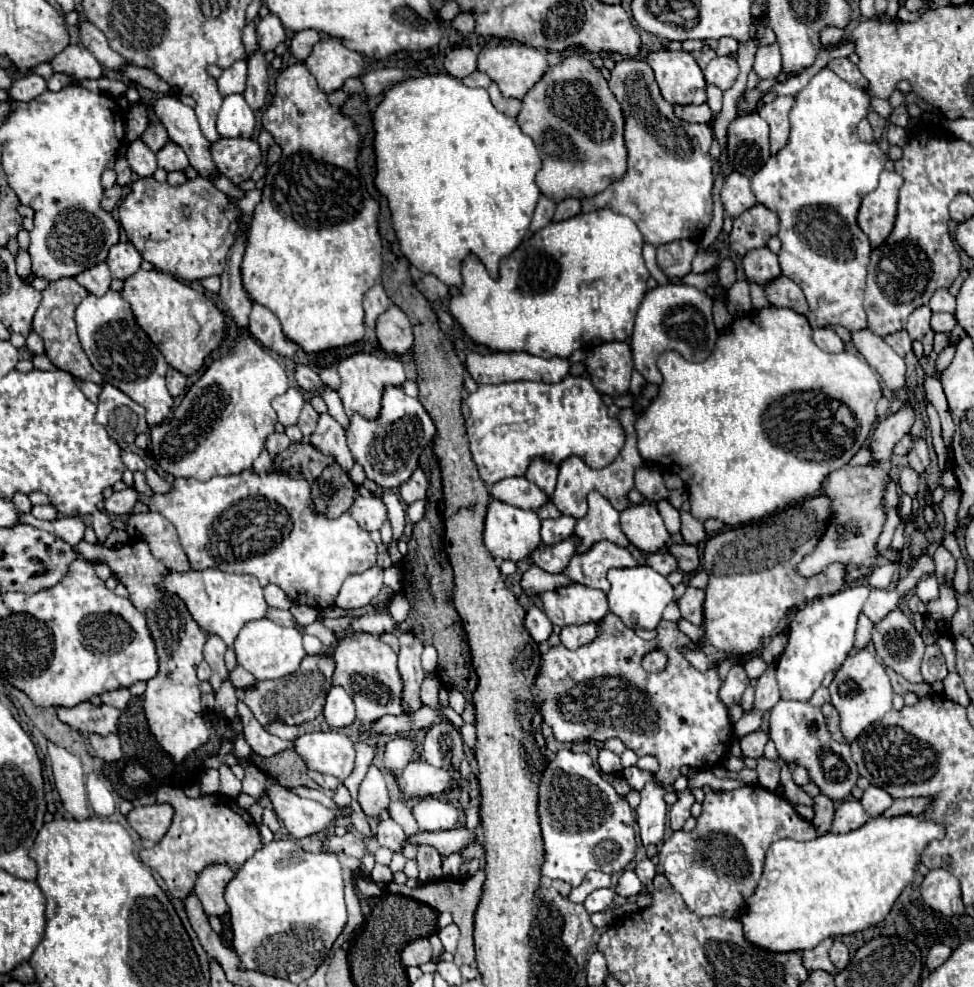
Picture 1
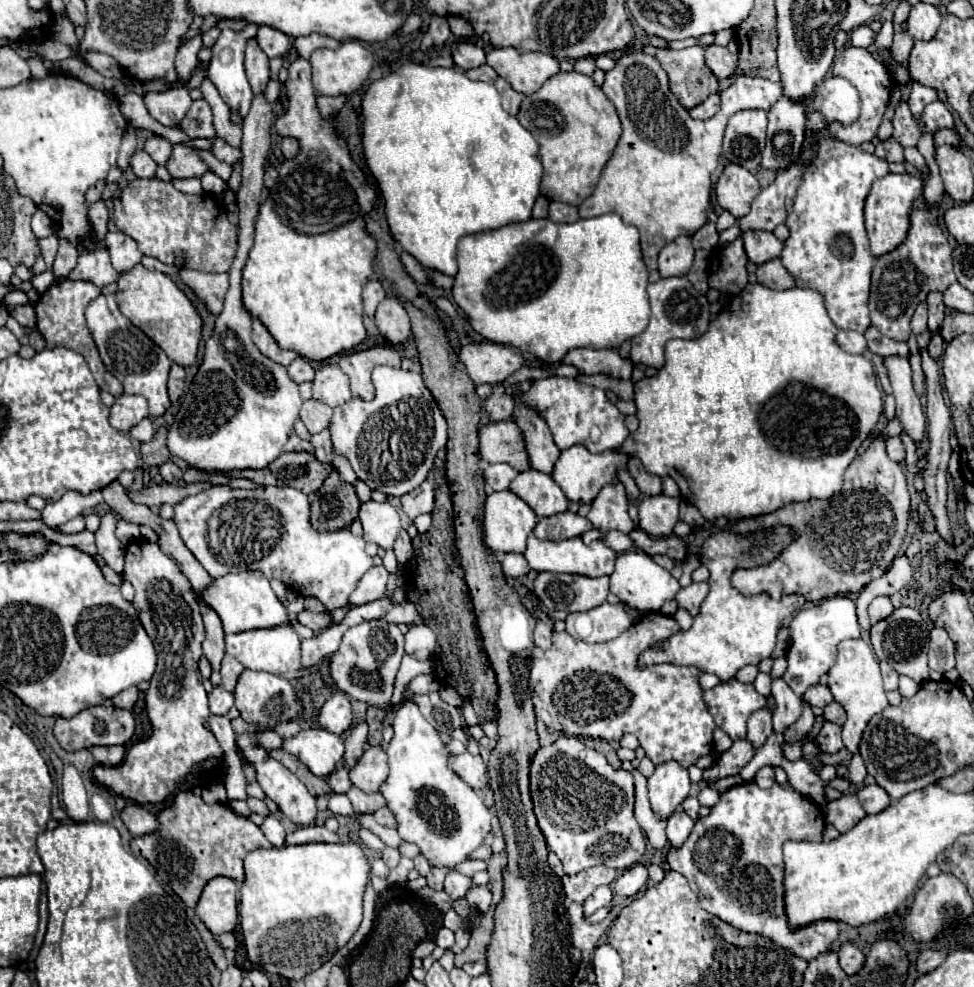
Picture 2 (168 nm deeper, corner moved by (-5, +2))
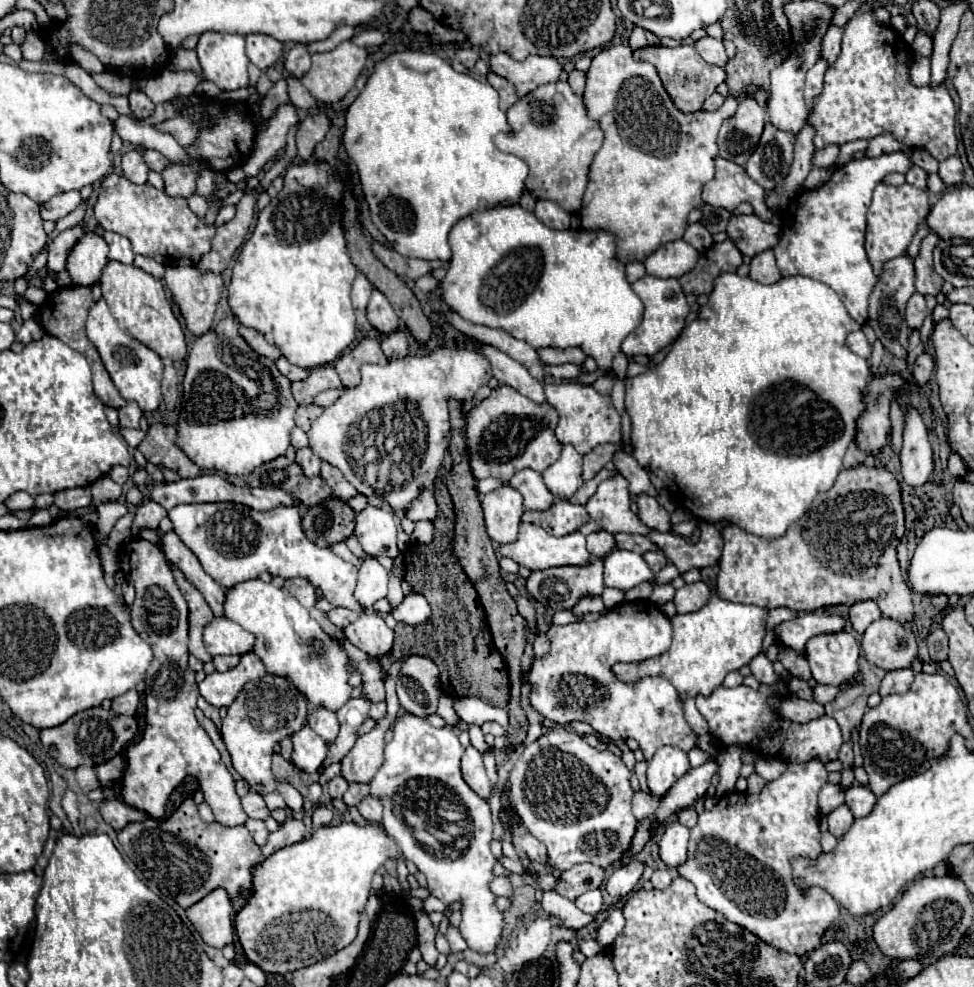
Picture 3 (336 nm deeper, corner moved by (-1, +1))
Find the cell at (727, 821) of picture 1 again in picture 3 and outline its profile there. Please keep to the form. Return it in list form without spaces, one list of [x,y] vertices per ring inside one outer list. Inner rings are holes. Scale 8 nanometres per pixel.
[[[822,761],[788,763],[784,775],[776,781],[766,783],[766,787],[758,795],[734,791],[718,797],[714,809],[698,815],[696,827],[690,829],[688,859],[680,867],[676,867],[682,877],[690,879],[696,885],[700,903],[722,913],[728,921],[742,925],[768,945],[800,957],[822,945],[826,929],[840,915],[838,903],[824,889],[810,889],[808,893],[800,891],[792,881],[790,869],[792,857],[818,857],[822,853],[818,827],[820,809],[816,797],[822,785],[826,785],[826,777],[828,773]]]

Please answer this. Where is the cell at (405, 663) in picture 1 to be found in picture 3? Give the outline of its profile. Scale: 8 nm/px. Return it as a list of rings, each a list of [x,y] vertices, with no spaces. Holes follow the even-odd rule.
[[[410,713],[398,717],[398,721],[392,725],[392,731],[394,739],[386,745],[384,751],[386,761],[370,783],[370,795],[378,797],[384,805],[382,827],[386,833],[390,833],[390,837],[396,839],[404,857],[426,875],[428,889],[434,897],[446,905],[462,901],[464,917],[458,929],[468,947],[482,953],[494,951],[502,933],[502,913],[496,909],[496,897],[488,889],[488,883],[494,879],[492,867],[496,865],[496,857],[490,851],[494,823],[488,801],[478,797],[460,775],[460,757],[464,755],[464,749],[456,737],[456,731],[452,727],[436,729]]]

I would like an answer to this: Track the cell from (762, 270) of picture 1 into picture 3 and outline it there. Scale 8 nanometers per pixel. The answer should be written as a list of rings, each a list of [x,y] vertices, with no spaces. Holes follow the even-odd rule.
[[[756,215],[732,217],[728,223],[728,237],[748,257],[754,257],[766,249],[774,249],[774,245],[778,245],[778,233],[778,225],[762,221]]]

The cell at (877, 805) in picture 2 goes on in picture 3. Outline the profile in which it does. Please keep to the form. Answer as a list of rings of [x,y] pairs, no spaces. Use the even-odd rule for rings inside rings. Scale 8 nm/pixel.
[[[854,783],[850,789],[846,789],[846,805],[852,809],[854,817],[866,817],[876,805],[876,795],[870,793],[868,787]]]

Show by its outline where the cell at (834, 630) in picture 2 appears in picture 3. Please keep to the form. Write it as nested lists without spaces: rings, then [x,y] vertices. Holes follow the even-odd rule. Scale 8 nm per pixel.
[[[818,609],[812,613],[800,613],[796,619],[782,623],[776,629],[776,639],[794,649],[800,655],[806,655],[806,641],[816,635],[826,635],[826,633],[840,633],[846,629],[846,619],[838,613]]]

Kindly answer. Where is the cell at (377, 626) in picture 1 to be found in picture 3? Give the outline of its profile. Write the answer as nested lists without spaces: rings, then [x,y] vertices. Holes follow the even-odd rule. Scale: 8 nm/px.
[[[410,593],[404,597],[404,601],[390,611],[390,615],[396,621],[404,621],[408,625],[424,623],[430,617],[430,605],[420,593]]]

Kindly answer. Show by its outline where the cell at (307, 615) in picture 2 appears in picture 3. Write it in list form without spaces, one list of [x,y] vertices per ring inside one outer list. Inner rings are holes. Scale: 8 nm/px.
[[[336,607],[336,609],[328,611],[328,619],[330,619],[336,627],[346,627],[346,625],[350,625],[352,621],[358,619],[358,613],[348,611],[348,609],[342,609],[342,607]]]

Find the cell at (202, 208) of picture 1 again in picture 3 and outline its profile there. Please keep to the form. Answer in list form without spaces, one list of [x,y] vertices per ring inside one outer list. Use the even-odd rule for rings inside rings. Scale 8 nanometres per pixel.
[[[108,175],[102,181],[94,215],[104,231],[114,231],[130,239],[134,253],[152,257],[164,267],[170,265],[198,265],[210,253],[216,225],[206,225],[204,217],[192,213],[184,197],[170,197],[152,185],[134,185],[122,175]]]

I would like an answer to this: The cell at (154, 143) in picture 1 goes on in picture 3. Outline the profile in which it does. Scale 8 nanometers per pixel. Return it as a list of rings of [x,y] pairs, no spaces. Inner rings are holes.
[[[146,149],[146,151],[144,151],[144,161],[146,161],[146,165],[148,165],[150,169],[154,169],[154,171],[158,171],[158,173],[160,173],[160,169],[164,169],[164,167],[168,165],[168,159],[166,159],[162,153],[152,151],[152,149]]]

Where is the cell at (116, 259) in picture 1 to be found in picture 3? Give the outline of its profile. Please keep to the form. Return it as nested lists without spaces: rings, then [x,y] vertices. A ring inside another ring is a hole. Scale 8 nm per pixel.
[[[102,231],[100,235],[106,239],[106,243],[110,247],[108,259],[114,259],[114,261],[120,261],[120,263],[132,263],[134,261],[132,245],[130,245],[130,241],[124,235],[110,233],[110,231]]]

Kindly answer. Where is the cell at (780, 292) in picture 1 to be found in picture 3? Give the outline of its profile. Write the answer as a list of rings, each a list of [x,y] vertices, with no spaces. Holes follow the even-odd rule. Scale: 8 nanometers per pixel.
[[[762,251],[760,255],[756,255],[752,259],[750,277],[758,283],[764,283],[764,285],[772,285],[772,283],[780,281],[780,271],[776,267],[772,251]]]

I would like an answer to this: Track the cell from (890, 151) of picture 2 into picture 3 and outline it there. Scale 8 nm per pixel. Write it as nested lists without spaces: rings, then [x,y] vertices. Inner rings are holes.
[[[912,165],[906,173],[906,183],[918,187],[918,189],[926,189],[926,171],[922,167]]]

